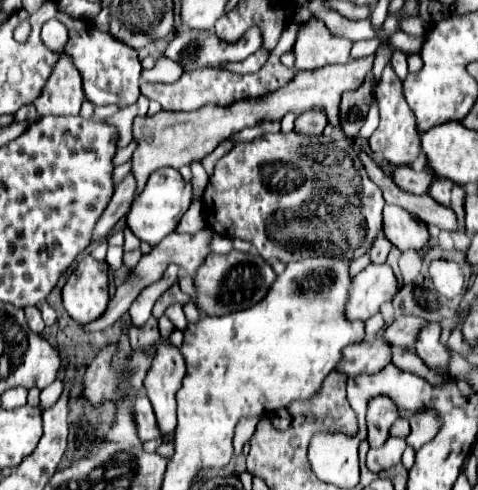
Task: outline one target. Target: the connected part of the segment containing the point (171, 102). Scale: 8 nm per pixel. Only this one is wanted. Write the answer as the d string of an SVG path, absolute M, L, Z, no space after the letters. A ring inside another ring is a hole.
M295 27L285 31L283 51L281 49L271 51L269 61L257 73L237 75L237 73L219 71L219 69L217 71L213 71L213 69L195 69L193 73L183 73L183 77L175 83L141 83L141 93L147 95L153 101L159 101L165 111L195 111L203 105L229 107L235 101L241 101L241 99L247 99L247 97L263 97L265 93L271 93L271 91L277 91L277 89L285 87L293 79L295 71L287 69L279 61L281 53L285 53L293 47L293 41L295 41Z

